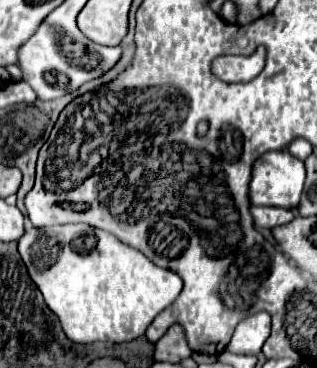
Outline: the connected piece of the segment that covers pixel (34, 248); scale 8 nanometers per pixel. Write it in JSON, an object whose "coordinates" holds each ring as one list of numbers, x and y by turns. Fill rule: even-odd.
{"coordinates":[[85,223,51,225,47,229,31,227,19,239,19,253,27,265,31,279,43,293,47,307,59,317,65,335,75,343,123,343,141,337,151,321,177,299,183,287,183,281,177,273,157,267,141,251,119,243,115,235,89,227]]}

